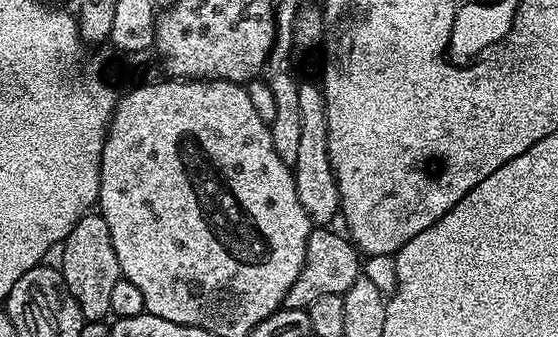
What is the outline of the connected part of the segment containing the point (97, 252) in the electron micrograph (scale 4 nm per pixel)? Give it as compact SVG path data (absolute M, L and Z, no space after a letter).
M91 211L72 227L60 246L62 278L86 321L106 321L111 316L112 287L122 277L122 268L116 259L116 247L112 247L112 235L101 212Z

